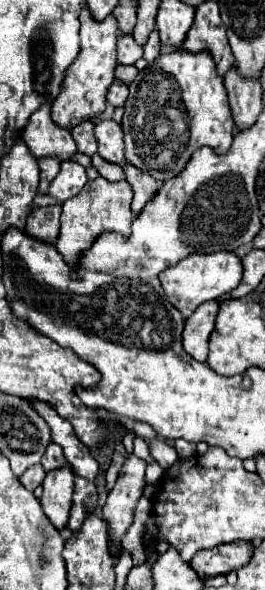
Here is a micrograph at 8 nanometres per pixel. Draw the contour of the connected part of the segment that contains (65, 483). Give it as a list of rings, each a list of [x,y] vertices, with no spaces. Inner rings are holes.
[[[64,466],[60,470],[48,472],[44,478],[44,494],[40,498],[42,510],[46,512],[46,518],[52,522],[56,530],[66,530],[70,506],[72,506],[72,488],[74,488],[74,472],[70,466]]]

